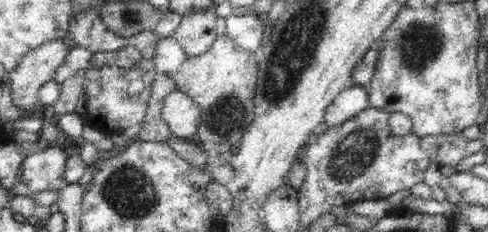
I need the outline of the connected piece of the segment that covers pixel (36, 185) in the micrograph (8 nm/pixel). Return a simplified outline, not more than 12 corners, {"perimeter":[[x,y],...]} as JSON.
{"perimeter":[[61,142],[27,154],[19,182],[30,192],[59,190],[68,155]]}

